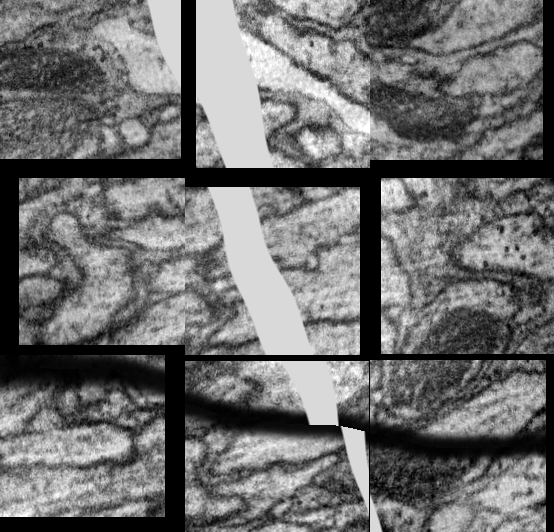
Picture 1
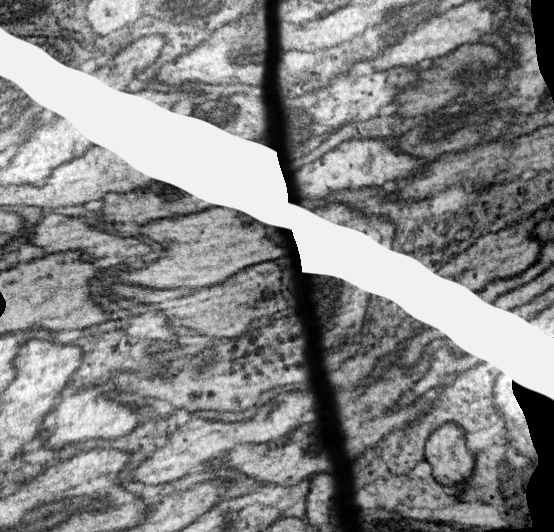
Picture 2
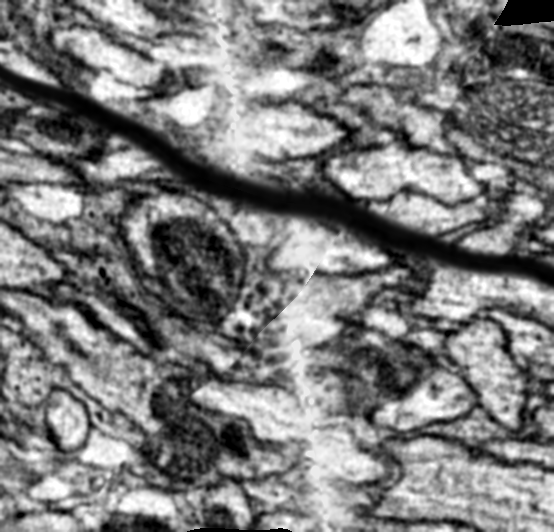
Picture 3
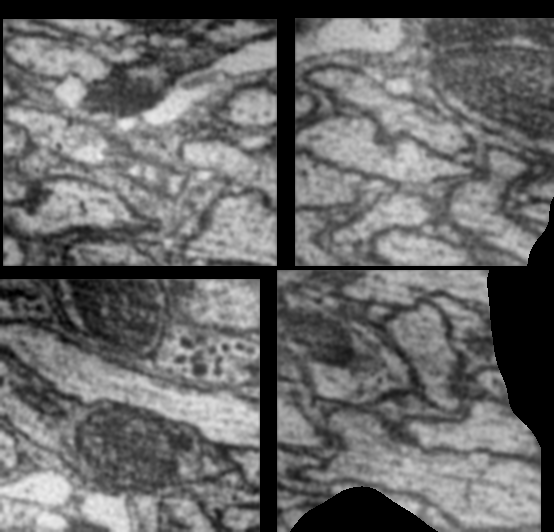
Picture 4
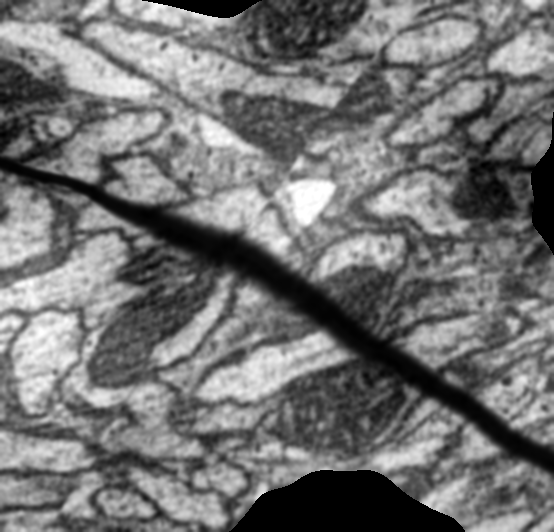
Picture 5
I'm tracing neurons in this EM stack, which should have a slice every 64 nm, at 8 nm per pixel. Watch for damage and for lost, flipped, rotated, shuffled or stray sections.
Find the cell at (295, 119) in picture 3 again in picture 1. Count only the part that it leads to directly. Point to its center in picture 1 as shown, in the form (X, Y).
(320, 144)

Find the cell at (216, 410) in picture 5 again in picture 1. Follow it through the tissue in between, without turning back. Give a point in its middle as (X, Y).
(263, 489)

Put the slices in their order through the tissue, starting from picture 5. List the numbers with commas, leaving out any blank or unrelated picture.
5, 1, 4, 3, 2

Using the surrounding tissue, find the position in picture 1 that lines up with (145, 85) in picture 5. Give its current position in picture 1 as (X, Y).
(285, 69)

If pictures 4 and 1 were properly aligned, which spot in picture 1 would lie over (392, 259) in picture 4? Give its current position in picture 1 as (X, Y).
(174, 328)

